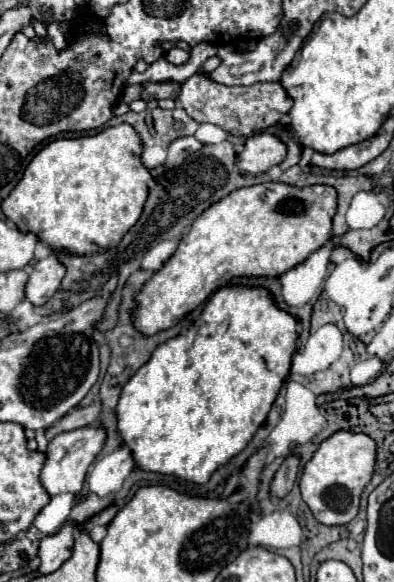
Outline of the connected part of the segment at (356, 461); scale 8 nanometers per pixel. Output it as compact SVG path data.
M336 431L328 437L314 457L304 465L300 479L302 499L314 513L314 517L324 525L346 525L358 515L360 495L374 475L376 463L376 443L366 433Z

